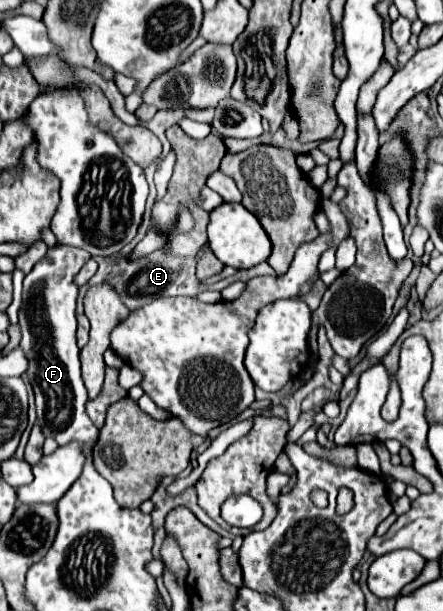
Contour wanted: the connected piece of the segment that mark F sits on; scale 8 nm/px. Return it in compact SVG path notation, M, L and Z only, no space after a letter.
M55 245L23 281L23 301L19 309L21 349L29 359L27 377L35 393L37 423L41 425L43 435L53 437L59 445L69 441L91 443L97 439L97 427L85 413L87 391L81 379L79 347L75 341L75 309L79 297L75 275L89 257L91 255L79 247Z

